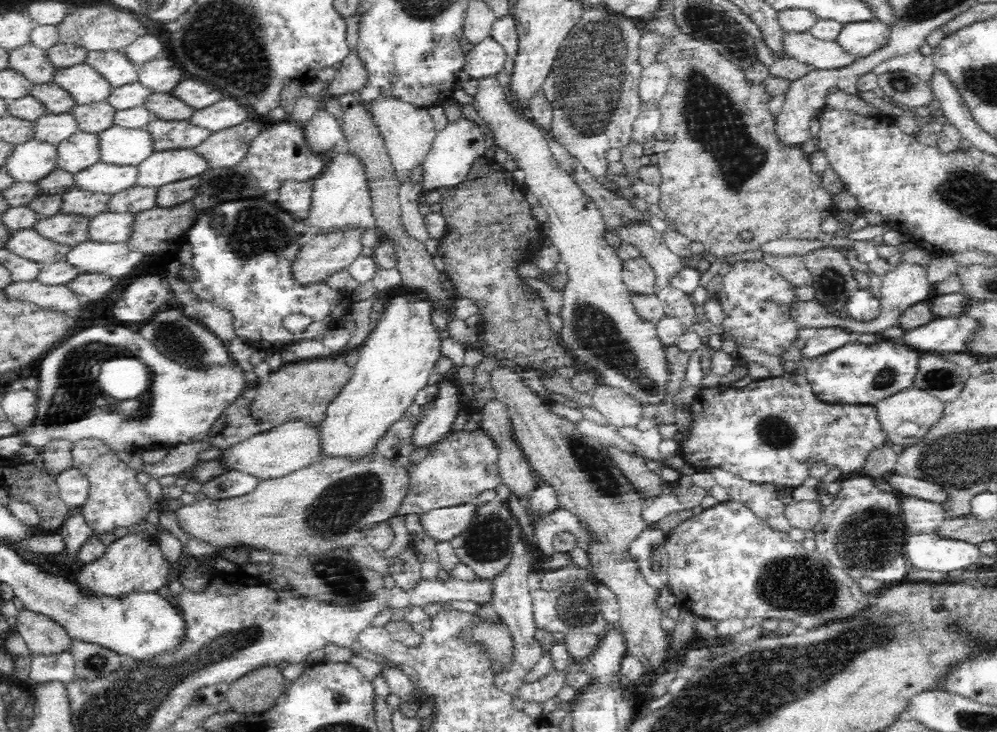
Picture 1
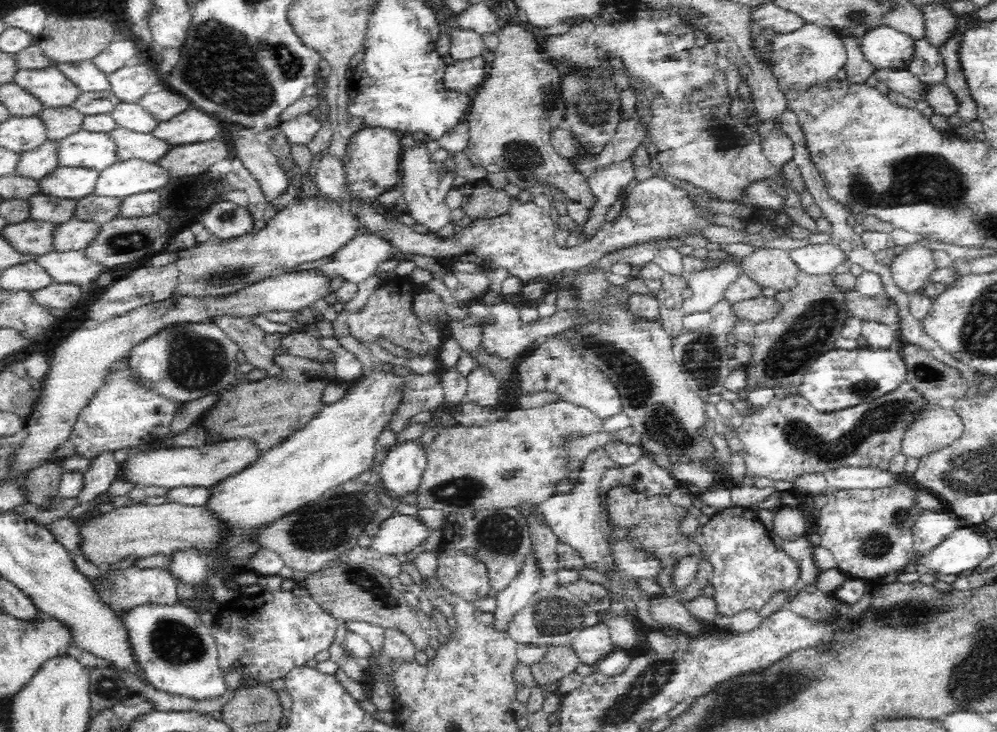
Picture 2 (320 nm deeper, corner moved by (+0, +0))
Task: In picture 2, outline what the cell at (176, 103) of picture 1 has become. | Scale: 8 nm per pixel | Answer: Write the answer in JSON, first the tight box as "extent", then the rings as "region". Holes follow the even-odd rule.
{"extent":[112,102,161,132],"region":[[[121,102],[113,110],[112,115],[118,121],[118,127],[135,132],[150,132],[160,126],[161,121],[150,111],[146,111],[140,103]]]}

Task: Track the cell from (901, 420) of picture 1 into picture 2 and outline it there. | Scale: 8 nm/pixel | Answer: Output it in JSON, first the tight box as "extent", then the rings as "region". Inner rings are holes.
{"extent":[901,402,963,458],"region":[[[927,402],[907,424],[901,440],[901,452],[918,458],[924,453],[942,448],[963,432],[963,420],[954,409]]]}

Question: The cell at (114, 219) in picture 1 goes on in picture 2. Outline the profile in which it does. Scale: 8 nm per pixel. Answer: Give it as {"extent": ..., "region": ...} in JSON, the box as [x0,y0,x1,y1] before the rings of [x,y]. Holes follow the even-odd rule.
{"extent":[54,216,101,252],"region":[[[75,216],[68,222],[58,224],[54,232],[54,250],[60,252],[84,250],[92,244],[100,230],[101,224],[80,220]]]}

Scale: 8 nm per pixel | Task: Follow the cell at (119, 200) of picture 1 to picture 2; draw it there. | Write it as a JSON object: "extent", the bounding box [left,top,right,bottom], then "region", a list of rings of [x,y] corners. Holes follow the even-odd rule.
{"extent":[76,193,124,225],"region":[[[96,193],[78,199],[76,214],[80,220],[94,221],[104,225],[120,217],[120,204],[124,197],[100,196]]]}

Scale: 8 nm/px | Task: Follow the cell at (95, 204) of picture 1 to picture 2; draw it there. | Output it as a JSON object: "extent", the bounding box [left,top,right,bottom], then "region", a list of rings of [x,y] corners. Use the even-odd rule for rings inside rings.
{"extent":[28,192,78,225],"region":[[[41,192],[30,196],[28,201],[32,220],[52,222],[55,225],[72,220],[78,206],[78,199],[46,195]]]}

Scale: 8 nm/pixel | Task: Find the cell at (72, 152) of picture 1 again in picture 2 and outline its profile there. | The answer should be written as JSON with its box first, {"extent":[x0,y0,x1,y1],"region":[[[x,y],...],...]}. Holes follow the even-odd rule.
{"extent":[16,139,60,180],"region":[[[48,139],[44,144],[21,154],[16,175],[40,180],[60,167],[60,141]]]}

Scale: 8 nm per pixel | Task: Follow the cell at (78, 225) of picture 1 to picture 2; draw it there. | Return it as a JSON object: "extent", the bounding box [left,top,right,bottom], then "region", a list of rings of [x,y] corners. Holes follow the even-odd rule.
{"extent":[2,220,58,256],"region":[[[27,220],[8,224],[2,235],[21,253],[36,253],[40,256],[54,251],[54,232],[58,225],[52,222]]]}

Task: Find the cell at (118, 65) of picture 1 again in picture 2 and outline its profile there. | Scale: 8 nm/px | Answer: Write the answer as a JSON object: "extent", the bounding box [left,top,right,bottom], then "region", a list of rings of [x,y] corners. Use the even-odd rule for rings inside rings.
{"extent":[56,60,110,92],"region":[[[92,60],[68,62],[56,66],[69,80],[76,83],[82,89],[82,92],[110,90],[109,75],[99,70]]]}

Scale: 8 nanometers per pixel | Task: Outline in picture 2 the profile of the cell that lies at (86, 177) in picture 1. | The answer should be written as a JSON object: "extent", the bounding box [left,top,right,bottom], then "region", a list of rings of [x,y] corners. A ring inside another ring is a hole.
{"extent":[38,166,100,199],"region":[[[60,166],[38,183],[42,194],[80,199],[94,193],[98,178],[100,171],[96,169]]]}

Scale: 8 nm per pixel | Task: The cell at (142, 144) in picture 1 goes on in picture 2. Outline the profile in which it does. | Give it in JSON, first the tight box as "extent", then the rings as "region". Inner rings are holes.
{"extent":[60,129,119,172],"region":[[[82,129],[60,140],[60,166],[92,168],[100,172],[118,164],[119,151],[114,137],[107,132]]]}

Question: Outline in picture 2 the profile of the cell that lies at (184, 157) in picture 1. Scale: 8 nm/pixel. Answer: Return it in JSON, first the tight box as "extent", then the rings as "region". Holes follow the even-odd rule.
{"extent":[94,159,170,197],"region":[[[130,159],[100,172],[94,193],[100,196],[126,197],[159,190],[170,182],[170,171],[158,161]]]}

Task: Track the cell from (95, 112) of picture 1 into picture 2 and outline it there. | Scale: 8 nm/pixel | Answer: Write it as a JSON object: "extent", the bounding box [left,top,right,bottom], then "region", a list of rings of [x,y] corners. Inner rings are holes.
{"extent":[38,106,84,141],"region":[[[73,106],[46,107],[38,114],[38,117],[46,123],[48,139],[53,141],[64,140],[83,129],[84,113]]]}

